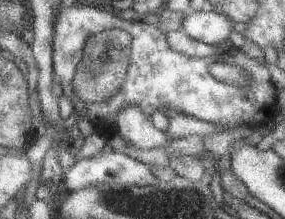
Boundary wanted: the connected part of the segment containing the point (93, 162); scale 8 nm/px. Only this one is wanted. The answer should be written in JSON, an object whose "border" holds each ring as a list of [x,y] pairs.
{"border":[[[103,148],[92,158],[80,159],[72,167],[64,169],[61,176],[61,190],[74,190],[92,183],[116,183],[119,185],[153,185],[158,179],[151,173],[151,170],[135,158],[129,157],[124,153],[106,150]]]}

